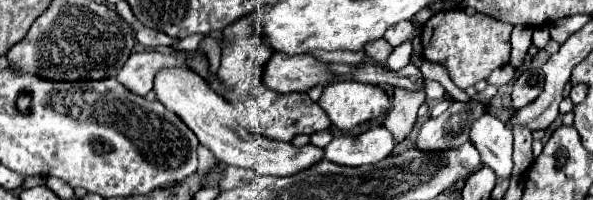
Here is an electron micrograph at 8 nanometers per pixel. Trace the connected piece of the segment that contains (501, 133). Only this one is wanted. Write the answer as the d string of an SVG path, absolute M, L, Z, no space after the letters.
M485 113L471 127L471 143L477 147L481 161L495 171L497 177L507 179L513 169L513 133L503 121Z

